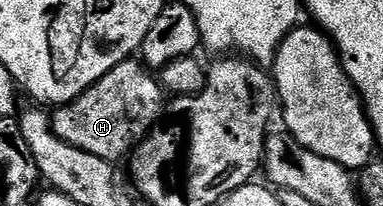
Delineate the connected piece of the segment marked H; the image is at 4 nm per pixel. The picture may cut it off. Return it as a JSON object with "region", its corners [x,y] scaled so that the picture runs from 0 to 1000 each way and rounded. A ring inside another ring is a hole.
{"region":[[[360,286],[319,291],[305,320],[295,320],[295,340],[285,340],[285,359],[274,359],[217,442],[198,485],[151,510],[128,563],[133,626],[149,650],[149,670],[180,689],[180,709],[201,728],[253,748],[253,767],[266,777],[311,786],[358,699],[342,524],[368,519],[373,485],[423,490],[428,466],[428,432],[413,383]]]}

